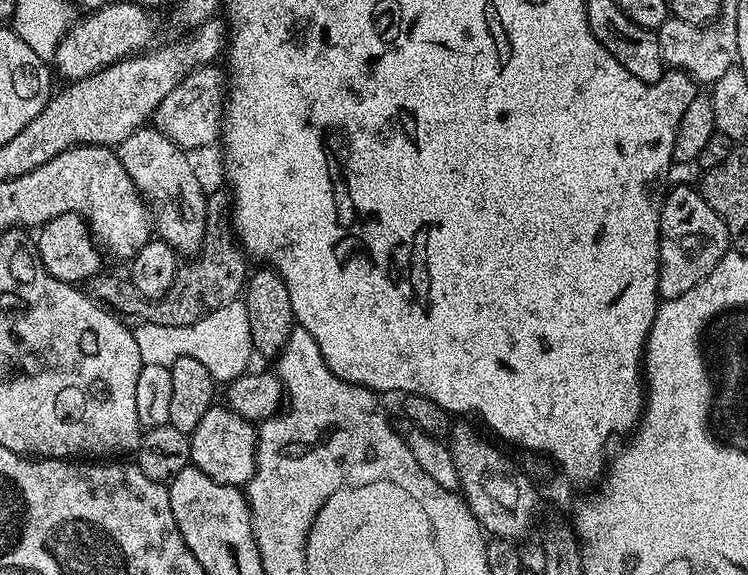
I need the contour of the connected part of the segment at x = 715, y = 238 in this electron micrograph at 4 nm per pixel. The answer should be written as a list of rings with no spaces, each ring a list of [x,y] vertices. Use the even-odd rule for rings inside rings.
[[[680,184],[667,189],[660,215],[660,277],[658,296],[661,301],[678,298],[692,290],[718,266],[720,259],[730,250],[726,222],[702,198],[695,187]]]

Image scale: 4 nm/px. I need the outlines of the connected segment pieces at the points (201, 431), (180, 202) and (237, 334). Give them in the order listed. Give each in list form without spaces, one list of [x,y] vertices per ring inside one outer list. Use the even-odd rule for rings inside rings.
[[[214,406],[202,414],[202,422],[190,434],[192,441],[192,464],[216,482],[247,485],[256,469],[256,438],[258,428],[245,416],[239,416],[227,406]]]
[[[145,126],[134,130],[122,143],[115,145],[116,157],[122,162],[126,174],[134,182],[134,186],[140,191],[140,195],[154,209],[154,228],[159,239],[167,242],[181,257],[188,258],[200,251],[202,238],[206,230],[206,206],[208,196],[200,185],[200,176],[192,165],[192,160],[185,149],[180,148],[173,140],[163,136],[155,126]]]
[[[240,298],[218,306],[218,310],[206,314],[206,318],[198,318],[198,322],[190,322],[190,326],[135,325],[132,337],[134,342],[138,342],[141,364],[171,368],[178,358],[198,358],[198,362],[210,370],[212,379],[220,386],[227,386],[231,380],[245,375],[249,371],[248,363],[254,357],[249,315]]]

